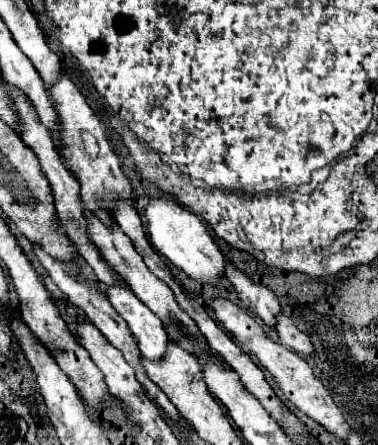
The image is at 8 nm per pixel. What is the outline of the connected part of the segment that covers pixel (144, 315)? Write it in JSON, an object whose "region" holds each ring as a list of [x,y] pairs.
{"region":[[[122,283],[108,287],[106,297],[118,315],[122,315],[122,319],[128,323],[140,353],[150,361],[162,359],[168,343],[162,321],[134,295],[130,287],[122,287]]]}

